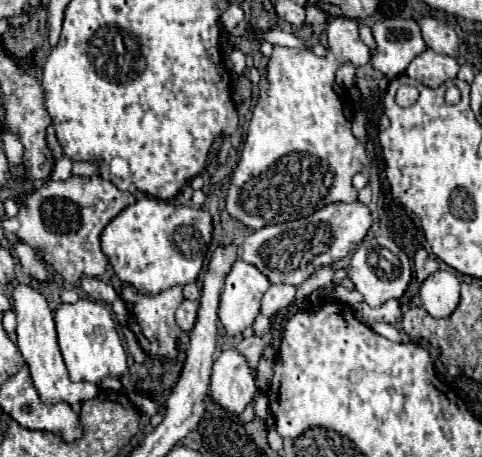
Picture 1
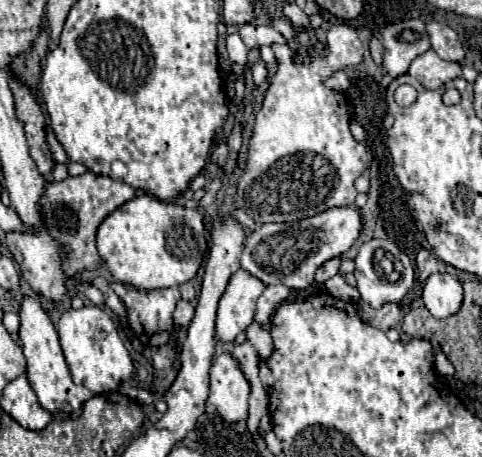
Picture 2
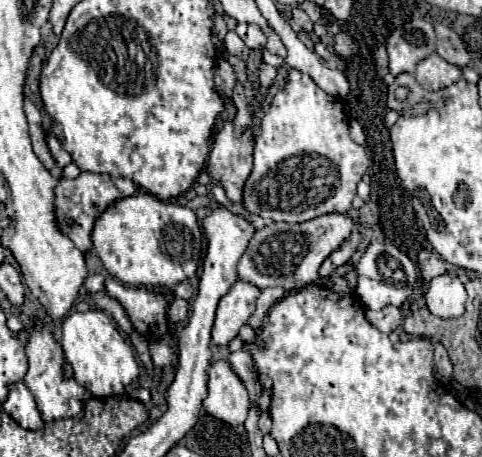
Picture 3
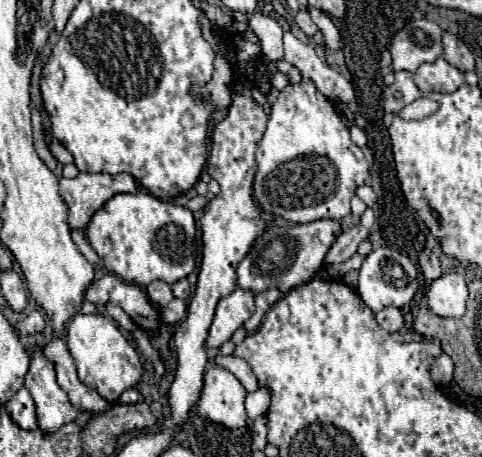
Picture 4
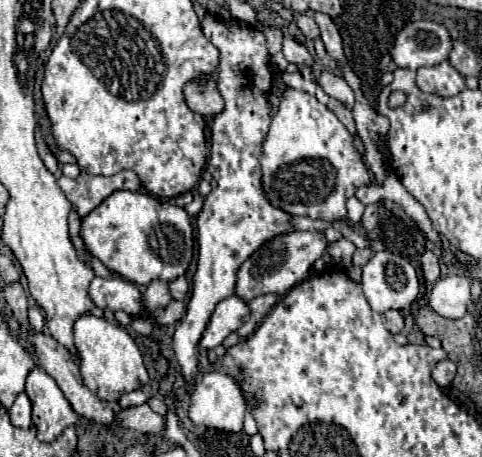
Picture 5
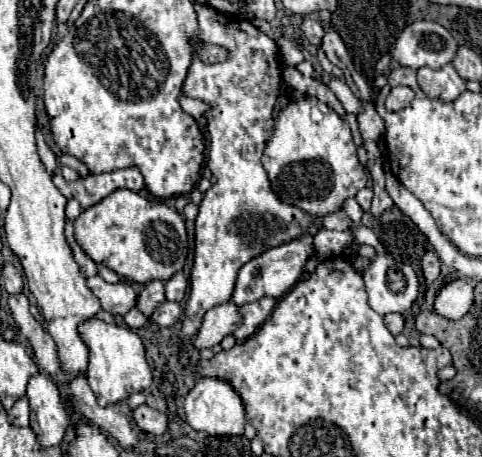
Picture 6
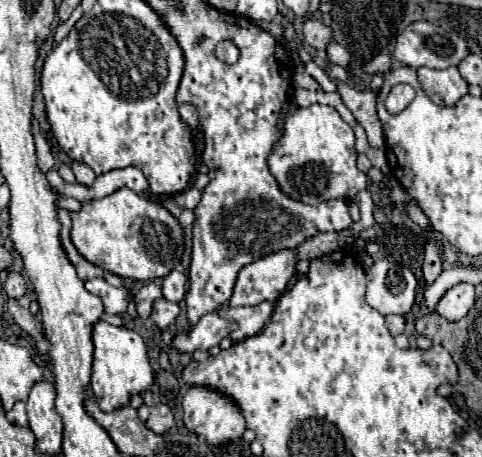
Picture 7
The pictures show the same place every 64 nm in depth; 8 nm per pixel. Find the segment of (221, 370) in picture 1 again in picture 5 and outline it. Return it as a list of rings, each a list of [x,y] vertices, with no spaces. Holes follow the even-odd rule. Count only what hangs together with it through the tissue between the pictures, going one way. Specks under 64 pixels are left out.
[[[206,372],[202,380],[196,382],[194,390],[190,392],[190,408],[188,416],[196,426],[206,426],[222,432],[240,432],[242,422],[244,422],[244,412],[246,412],[246,400],[236,384],[236,380],[228,374],[222,372]]]

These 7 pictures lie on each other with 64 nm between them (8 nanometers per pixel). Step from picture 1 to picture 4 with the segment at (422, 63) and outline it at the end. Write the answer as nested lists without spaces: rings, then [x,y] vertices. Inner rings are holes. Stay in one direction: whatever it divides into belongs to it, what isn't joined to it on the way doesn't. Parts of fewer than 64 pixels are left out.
[[[438,58],[432,64],[422,64],[414,74],[414,82],[422,92],[454,92],[464,84],[464,74],[444,58]]]

